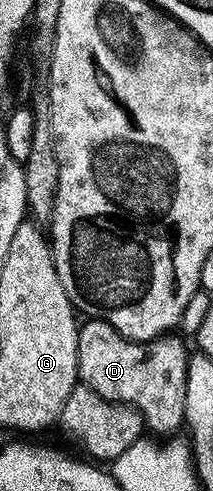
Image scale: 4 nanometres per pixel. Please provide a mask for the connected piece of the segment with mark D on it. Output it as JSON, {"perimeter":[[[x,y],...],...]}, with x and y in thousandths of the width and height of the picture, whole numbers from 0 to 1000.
{"perimeter":[[[404,650],[366,664],[366,776],[380,782],[432,788],[432,796],[451,796],[451,804],[469,804],[488,813],[512,817],[554,817],[568,825],[624,825],[634,833],[653,833],[667,839],[676,851],[676,866],[709,884],[723,886],[817,886],[836,872],[859,872],[869,853],[869,788],[878,786],[883,766],[883,739],[887,725],[883,713],[873,715],[873,703],[850,695],[850,684],[836,682],[765,682],[756,686],[728,686],[714,695],[624,695],[601,690],[582,682],[563,682],[563,674],[545,674],[545,666],[526,666],[526,658],[502,654],[469,654],[455,650]]]}

